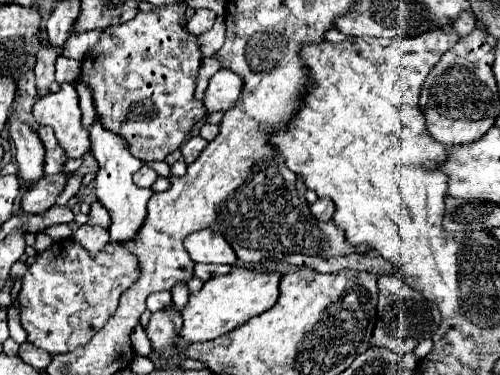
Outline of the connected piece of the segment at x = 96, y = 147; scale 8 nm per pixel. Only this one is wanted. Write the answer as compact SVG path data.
M100 116L94 118L92 126L88 128L88 136L92 142L92 154L100 164L100 172L96 176L96 196L108 208L108 212L112 216L110 242L130 240L130 238L134 238L136 230L142 226L142 222L146 218L146 202L154 194L151 188L138 188L132 182L132 174L138 168L142 168L142 160L132 156L132 152L128 150L128 142L120 134L110 132L102 126Z

